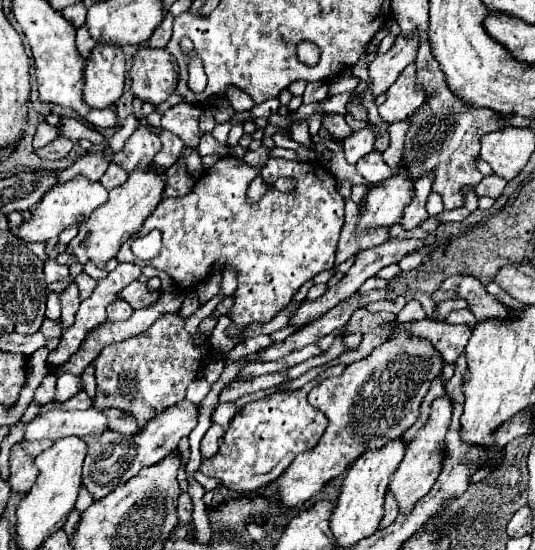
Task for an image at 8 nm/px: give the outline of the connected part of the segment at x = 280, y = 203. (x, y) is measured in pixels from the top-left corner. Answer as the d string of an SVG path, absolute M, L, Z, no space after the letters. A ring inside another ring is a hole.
M226 155L200 175L188 195L160 201L144 221L136 239L158 229L164 243L158 257L142 261L132 253L132 241L126 241L116 259L140 267L152 265L158 271L166 271L180 289L196 287L210 269L220 271L228 263L234 265L238 271L238 287L234 291L236 303L228 313L234 321L230 327L230 333L234 335L252 321L270 321L290 303L292 295L306 281L320 271L334 267L342 225L344 197L338 193L332 173L320 173L314 163L272 157L262 169L256 169L238 157ZM256 175L260 175L268 185L274 185L280 177L292 177L296 179L296 189L282 193L270 187L262 201L252 205L246 201L246 187ZM216 263L220 263L220 267L216 267Z

